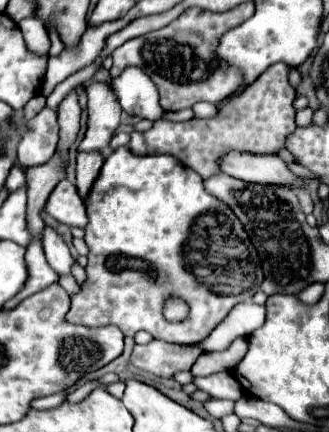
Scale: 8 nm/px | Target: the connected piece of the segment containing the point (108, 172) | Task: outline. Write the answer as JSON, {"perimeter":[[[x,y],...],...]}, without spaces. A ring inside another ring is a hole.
{"perimeter":[[[120,147],[116,151],[110,153],[110,157],[106,157],[98,179],[94,181],[88,199],[86,199],[86,207],[88,207],[88,225],[86,225],[86,235],[84,241],[88,245],[88,265],[86,265],[86,281],[80,285],[80,291],[76,295],[72,295],[72,305],[70,311],[66,313],[66,321],[74,323],[74,325],[84,325],[84,327],[104,327],[104,325],[116,325],[120,327],[120,331],[124,335],[136,335],[136,331],[148,331],[152,337],[156,339],[164,339],[170,343],[200,343],[202,339],[206,339],[210,335],[210,331],[228,315],[228,311],[240,303],[240,301],[248,301],[262,285],[264,281],[264,273],[260,267],[260,259],[258,253],[254,249],[254,245],[250,243],[248,233],[244,231],[242,223],[238,221],[238,217],[228,209],[228,205],[224,205],[222,201],[218,201],[216,197],[208,195],[204,185],[202,185],[202,177],[188,169],[186,165],[182,165],[176,157],[172,155],[146,155],[146,157],[138,157],[134,153],[130,153],[126,147]],[[168,297],[182,297],[182,301],[188,305],[188,317],[184,321],[166,321],[162,311],[166,305]]]}

